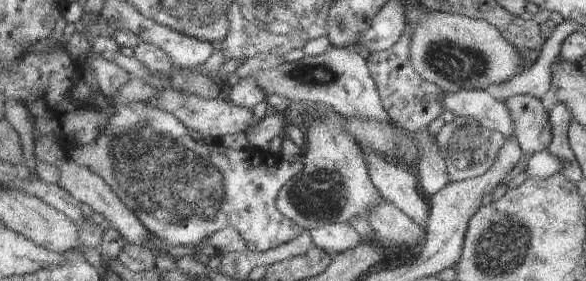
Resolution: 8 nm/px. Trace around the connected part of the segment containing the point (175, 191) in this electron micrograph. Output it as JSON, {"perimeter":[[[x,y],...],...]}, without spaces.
{"perimeter":[[[95,53],[91,66],[103,93],[117,111],[110,117],[102,135],[93,144],[71,148],[68,151],[69,159],[91,168],[106,179],[157,237],[167,241],[169,245],[184,243],[194,248],[195,244],[211,237],[213,233],[233,226],[241,233],[249,250],[268,252],[293,241],[305,231],[305,228],[287,217],[278,206],[282,189],[303,170],[301,159],[288,162],[268,150],[255,149],[253,146],[235,151],[225,147],[221,141],[197,141],[191,135],[191,128],[172,113],[156,108],[148,102],[116,102],[120,89],[133,81],[134,77],[129,71]]]}

